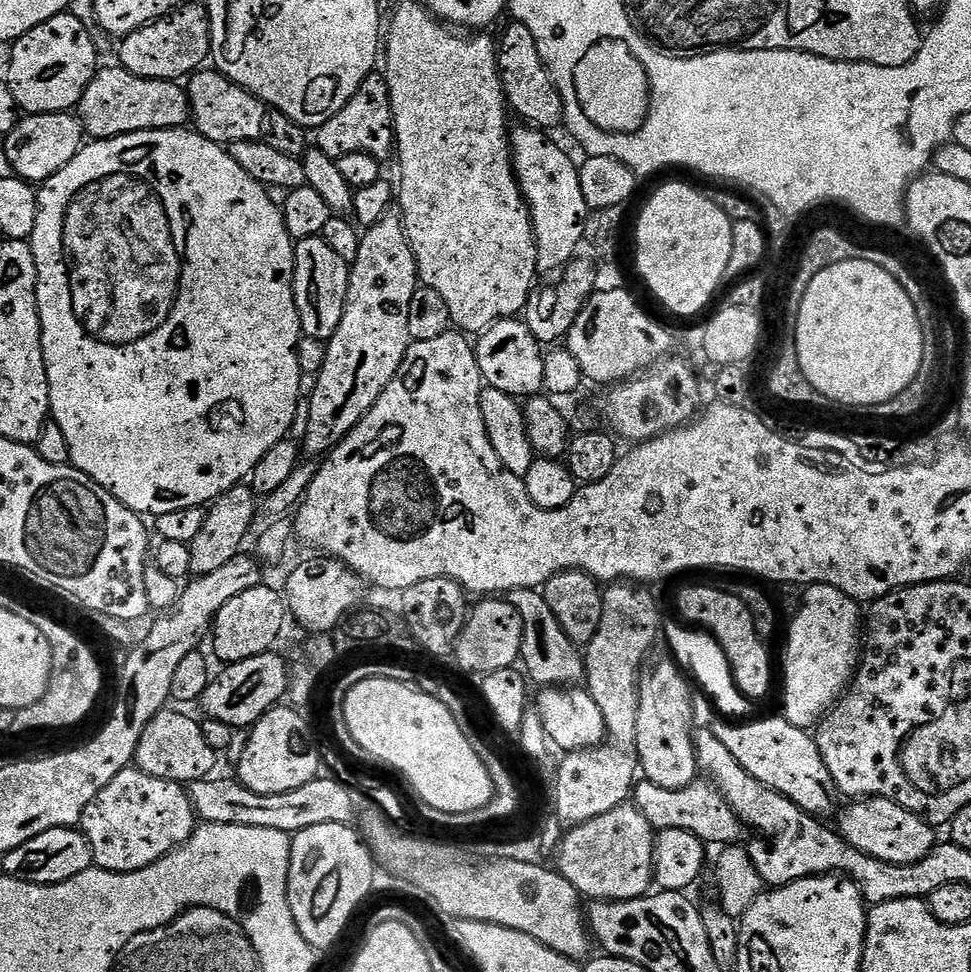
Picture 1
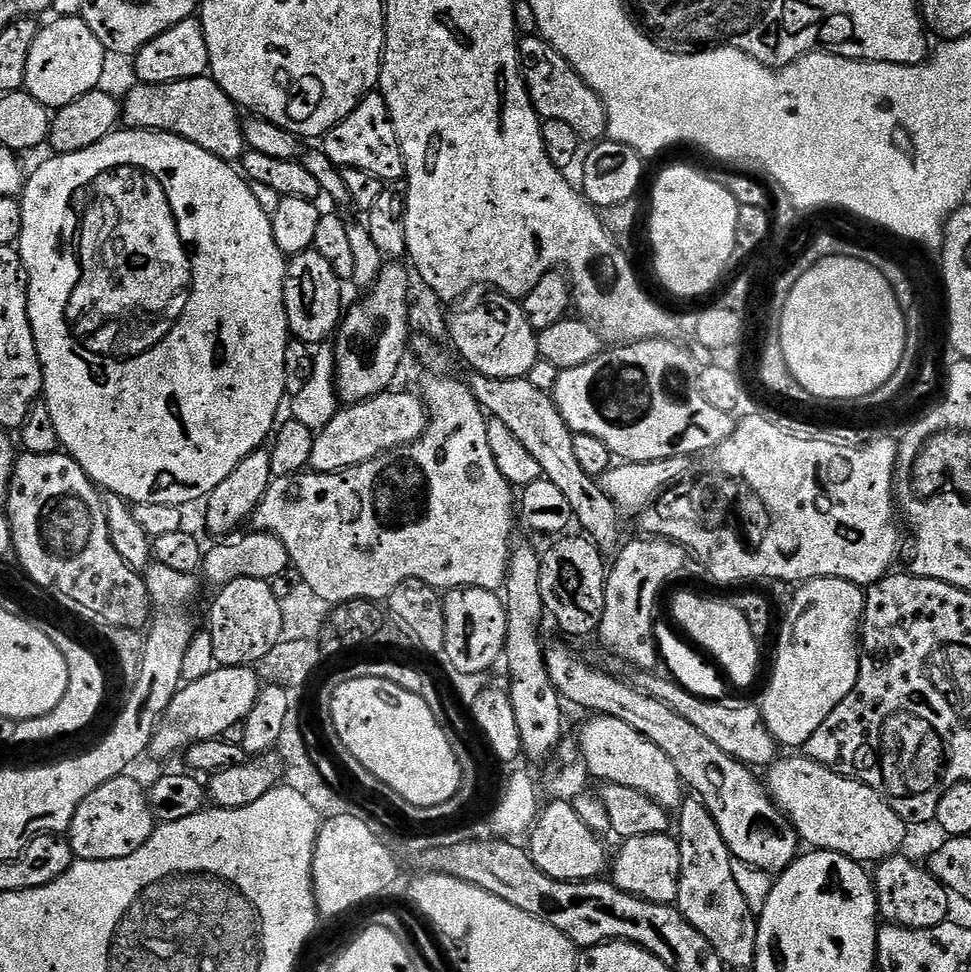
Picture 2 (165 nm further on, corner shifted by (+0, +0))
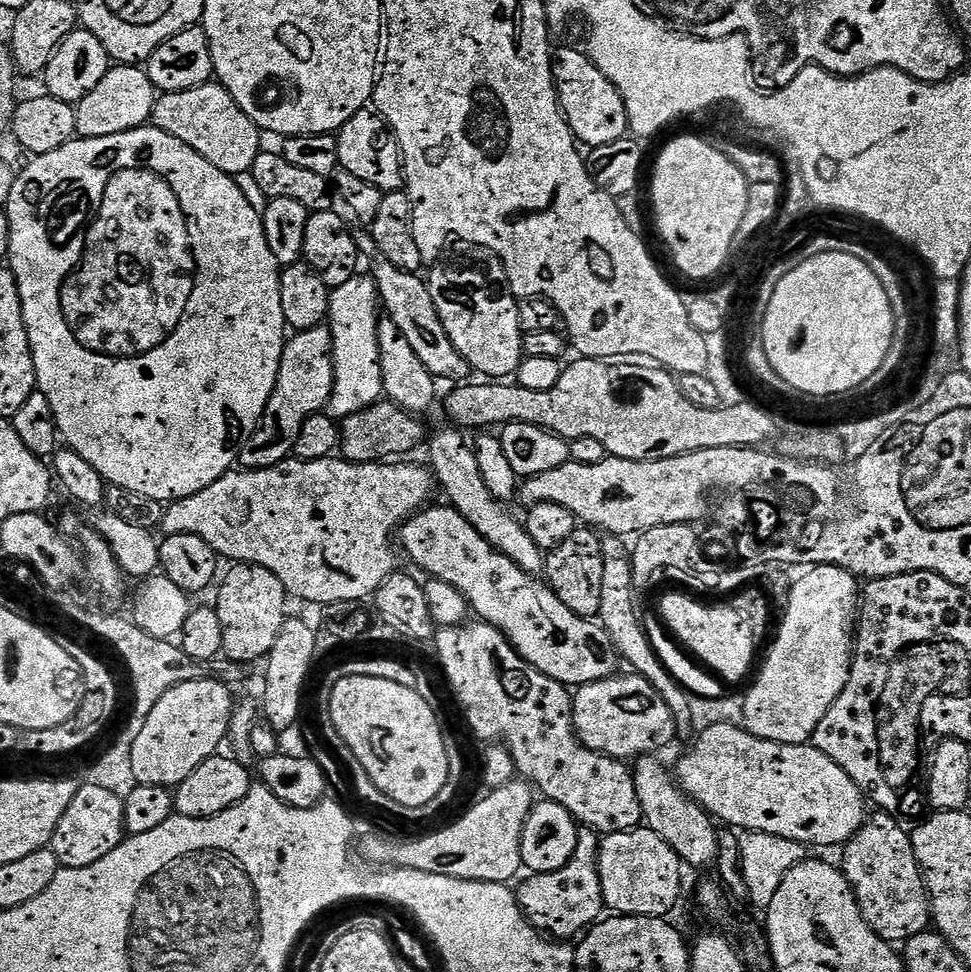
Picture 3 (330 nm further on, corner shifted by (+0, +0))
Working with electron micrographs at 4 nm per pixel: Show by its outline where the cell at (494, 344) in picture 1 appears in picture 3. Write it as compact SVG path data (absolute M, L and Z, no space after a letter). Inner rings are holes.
M436 268L432 273L427 273L430 298L434 298L434 306L438 310L438 318L442 318L442 326L454 342L458 354L466 358L469 369L481 372L484 378L508 378L515 373L524 359L524 338L526 333L520 329L518 322L518 300L511 294L500 296L500 288L492 284L488 276L480 272L459 272L452 268L447 272L444 268Z

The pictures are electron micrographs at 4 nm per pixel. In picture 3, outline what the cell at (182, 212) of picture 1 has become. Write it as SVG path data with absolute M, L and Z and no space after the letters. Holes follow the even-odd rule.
M155 126L135 128L122 136L90 138L89 140L73 138L58 150L50 150L41 156L32 156L29 161L24 169L19 169L6 205L8 221L10 222L10 246L8 247L7 263L18 282L24 325L28 331L28 341L34 358L36 387L39 392L46 394L46 398L50 398L50 407L54 410L54 418L63 443L67 447L73 448L78 454L82 454L82 458L86 458L86 462L90 462L90 466L94 466L94 470L98 470L98 474L102 474L102 478L109 485L124 487L134 494L142 494L147 498L171 502L190 498L190 494L198 494L202 490L206 490L206 486L218 482L218 478L222 478L228 472L233 471L234 465L240 459L240 451L243 450L244 443L255 434L256 428L260 425L262 414L266 410L266 402L270 402L270 394L274 394L274 386L280 369L280 359L284 353L286 325L282 314L282 290L280 289L282 266L274 258L274 254L270 250L270 242L266 242L263 215L258 210L254 210L254 206L250 206L250 202L246 202L246 194L242 194L242 190L237 186L233 177L227 176L222 170L218 170L218 166L206 162L206 158L202 158L202 154L198 154L193 148L186 146L186 142L178 142L178 138L161 132Z

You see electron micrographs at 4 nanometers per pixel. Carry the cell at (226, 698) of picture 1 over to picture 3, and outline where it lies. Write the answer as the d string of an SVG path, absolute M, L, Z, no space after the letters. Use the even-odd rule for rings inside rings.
M220 681L183 682L166 691L146 718L142 734L133 742L134 777L138 784L153 784L171 789L180 784L204 760L217 755L219 746L232 726L233 689Z

